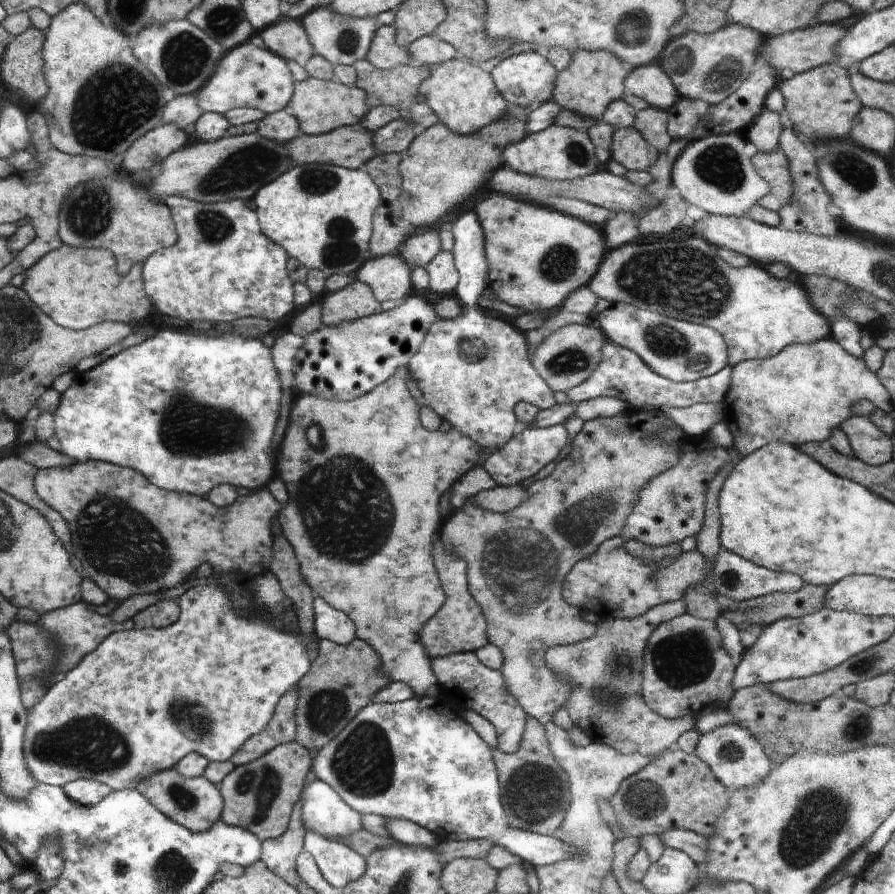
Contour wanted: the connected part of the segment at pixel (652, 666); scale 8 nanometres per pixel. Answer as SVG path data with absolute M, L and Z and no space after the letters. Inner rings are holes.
M682 613L665 623L659 624L649 636L643 656L643 687L642 696L650 710L660 716L675 719L690 716L692 719L706 706L714 708L729 708L737 688L733 676L737 667L736 656L732 656L722 644L722 635L713 620L706 620Z

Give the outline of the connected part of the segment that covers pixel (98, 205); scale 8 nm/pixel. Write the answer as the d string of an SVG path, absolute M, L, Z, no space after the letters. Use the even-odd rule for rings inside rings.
M114 177L83 182L65 196L60 210L60 237L64 245L74 248L96 246L114 252L118 256L118 268L126 274L134 264L144 262L164 246L172 247L179 239L166 203L149 196L143 185Z

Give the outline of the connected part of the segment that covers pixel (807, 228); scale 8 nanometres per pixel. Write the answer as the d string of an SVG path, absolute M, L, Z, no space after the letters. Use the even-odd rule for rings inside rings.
M783 129L779 138L779 148L789 158L789 171L793 179L791 201L777 212L780 227L789 231L812 233L825 237L833 237L838 234L834 218L828 213L832 195L824 190L822 182L818 178L817 160L814 159L808 147L802 143L800 137L790 130Z

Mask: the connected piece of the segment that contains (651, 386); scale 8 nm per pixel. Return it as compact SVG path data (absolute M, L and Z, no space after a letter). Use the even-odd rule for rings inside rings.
M607 340L607 345L601 352L601 363L592 373L588 380L585 380L577 387L566 391L570 402L567 404L556 403L552 408L540 409L534 419L534 427L551 427L564 425L568 418L575 416L575 406L594 397L610 397L626 401L631 407L665 410L668 407L689 407L696 403L717 403L722 404L728 387L731 383L733 367L728 365L709 377L702 377L697 381L670 380L651 370L650 367L630 349L621 347L614 342Z

